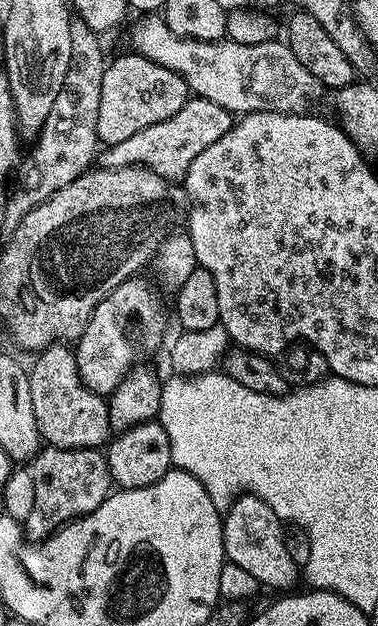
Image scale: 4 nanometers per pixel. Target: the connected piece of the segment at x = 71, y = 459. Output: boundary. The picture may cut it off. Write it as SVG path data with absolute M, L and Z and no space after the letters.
M46 446L34 455L32 473L36 480L36 501L24 523L25 537L30 540L49 538L67 522L83 518L100 508L100 504L112 490L106 455L98 448L89 450Z

